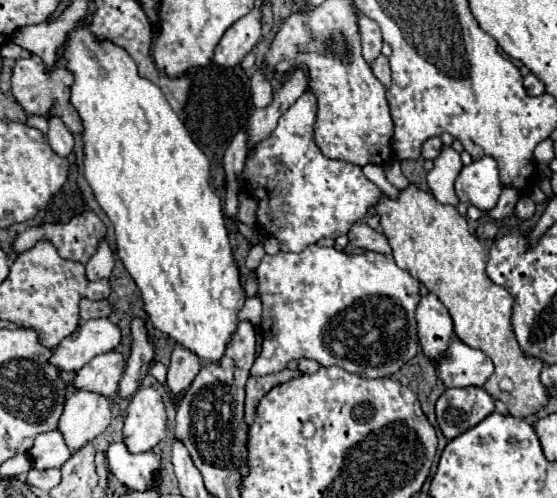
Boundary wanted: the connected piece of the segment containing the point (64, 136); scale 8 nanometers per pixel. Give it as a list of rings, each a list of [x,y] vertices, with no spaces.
[[[60,118],[49,119],[48,144],[58,156],[68,156],[74,146],[74,136],[66,130]]]

